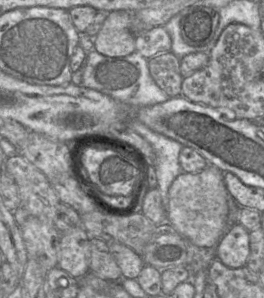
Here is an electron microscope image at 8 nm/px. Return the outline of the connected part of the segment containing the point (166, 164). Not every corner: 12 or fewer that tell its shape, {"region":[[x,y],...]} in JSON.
{"region":[[135,118],[128,126],[151,144],[157,189],[167,198],[183,173],[183,145],[151,130]]}

